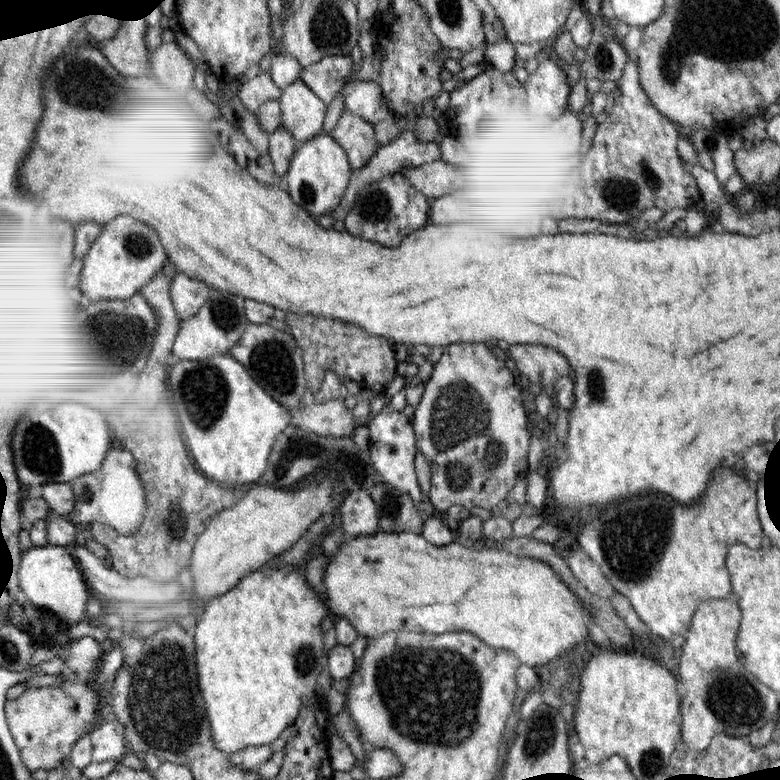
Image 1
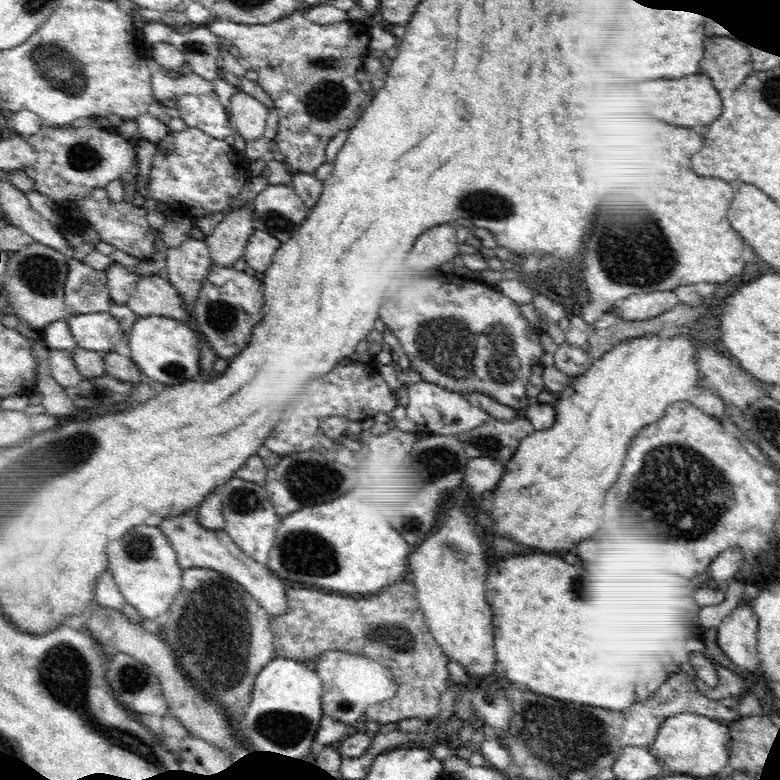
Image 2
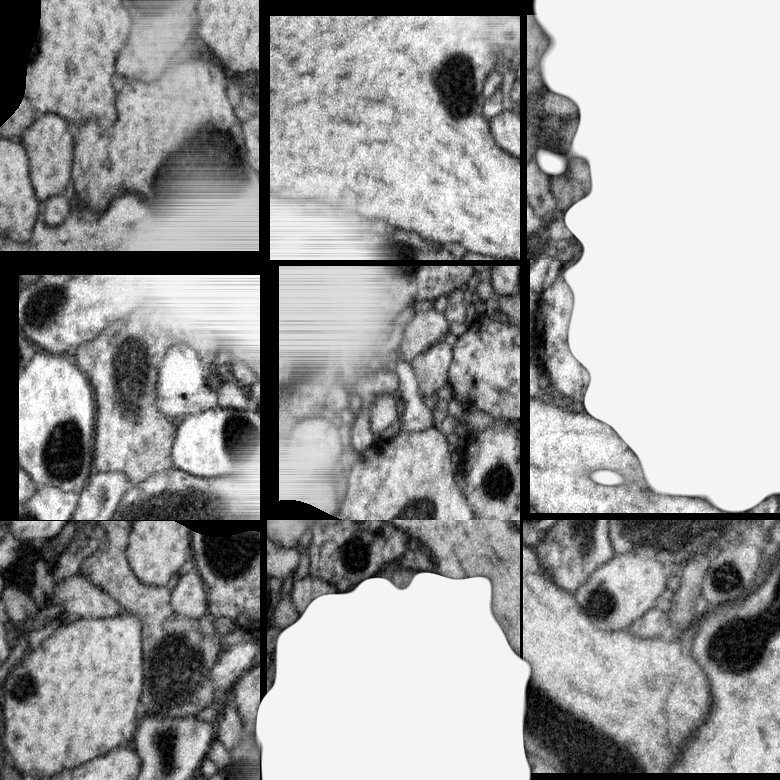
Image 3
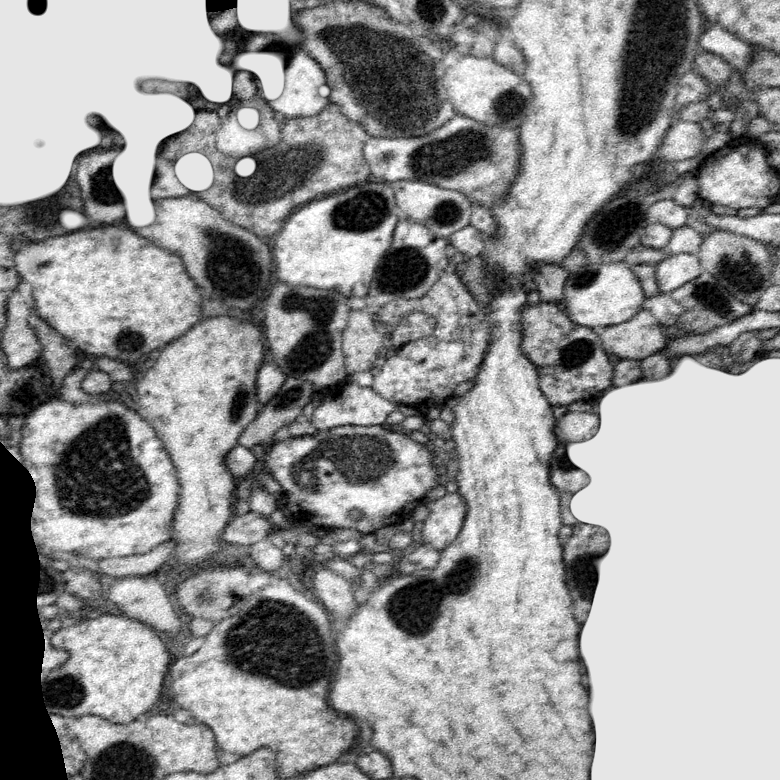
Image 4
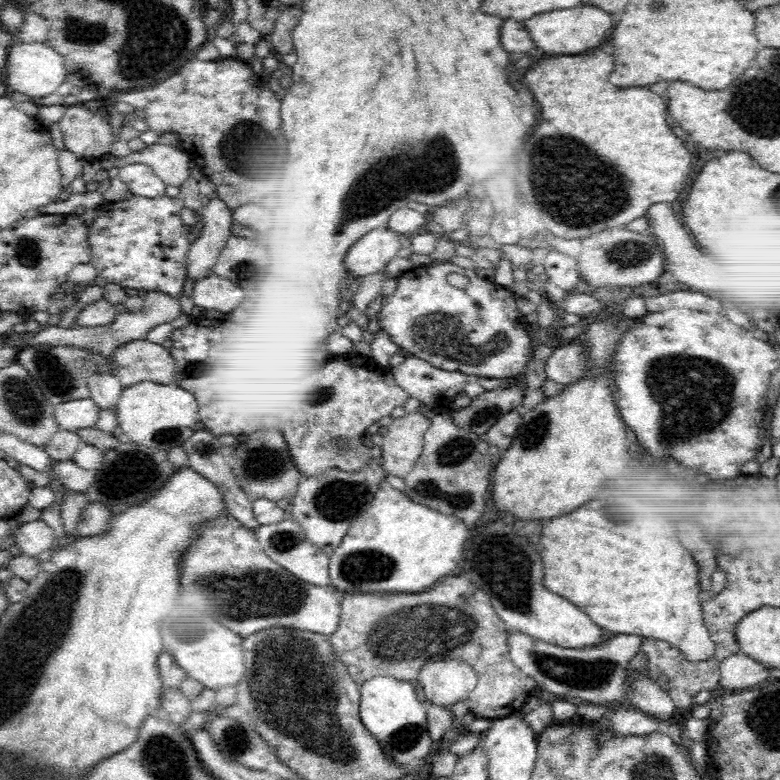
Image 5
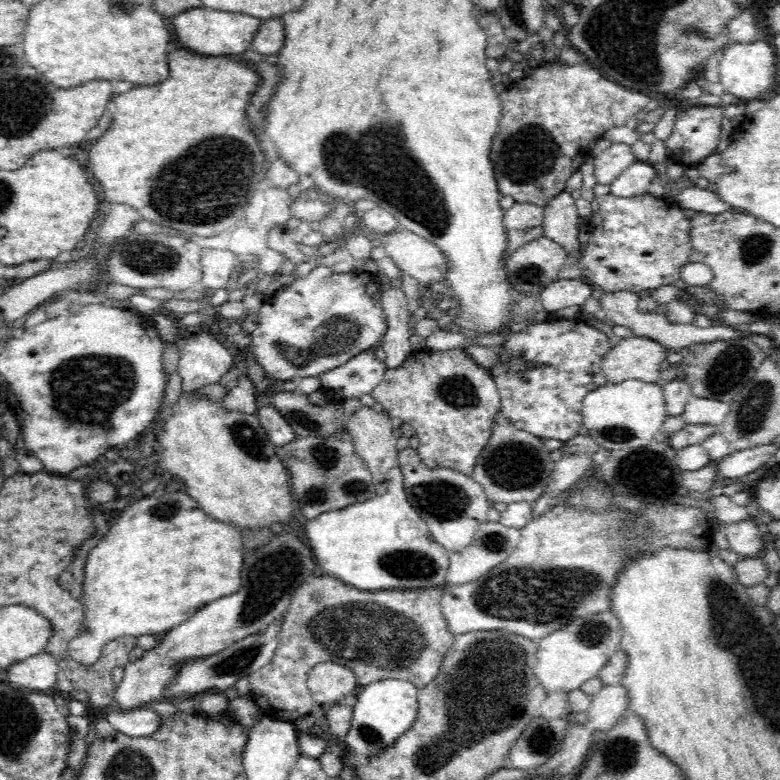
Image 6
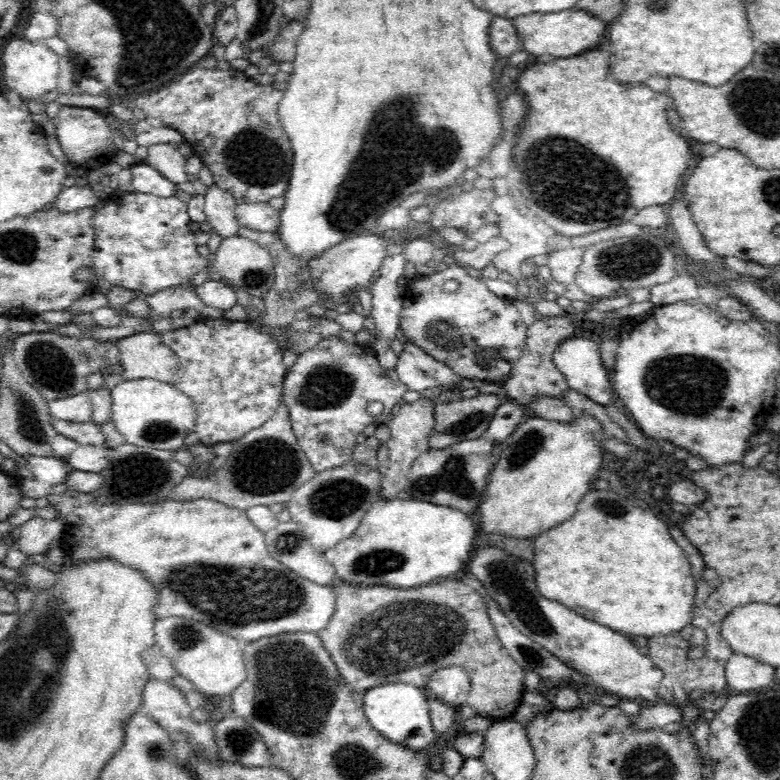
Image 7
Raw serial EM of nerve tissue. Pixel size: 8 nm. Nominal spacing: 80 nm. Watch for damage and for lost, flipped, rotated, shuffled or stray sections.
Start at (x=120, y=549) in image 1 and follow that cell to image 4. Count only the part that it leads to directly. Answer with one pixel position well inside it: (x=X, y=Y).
(x=318, y=154)

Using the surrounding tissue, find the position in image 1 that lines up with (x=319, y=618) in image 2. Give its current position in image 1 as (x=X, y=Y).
(x=155, y=436)

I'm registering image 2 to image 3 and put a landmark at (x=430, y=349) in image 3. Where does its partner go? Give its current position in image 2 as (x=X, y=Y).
(x=226, y=115)

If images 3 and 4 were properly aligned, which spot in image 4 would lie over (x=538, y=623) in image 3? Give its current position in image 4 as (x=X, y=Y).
(x=550, y=160)

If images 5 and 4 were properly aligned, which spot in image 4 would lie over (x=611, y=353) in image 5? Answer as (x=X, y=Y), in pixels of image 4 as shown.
(x=191, y=493)

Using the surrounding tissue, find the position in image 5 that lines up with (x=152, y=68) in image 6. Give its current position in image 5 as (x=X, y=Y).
(x=627, y=68)

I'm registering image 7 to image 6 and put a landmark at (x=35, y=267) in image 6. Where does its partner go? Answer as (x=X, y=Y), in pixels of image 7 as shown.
(x=744, y=267)

